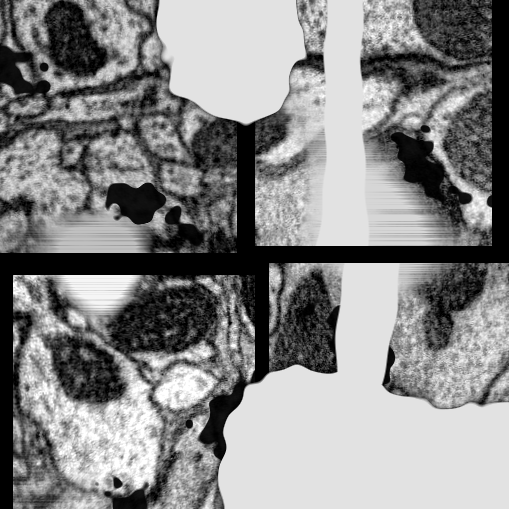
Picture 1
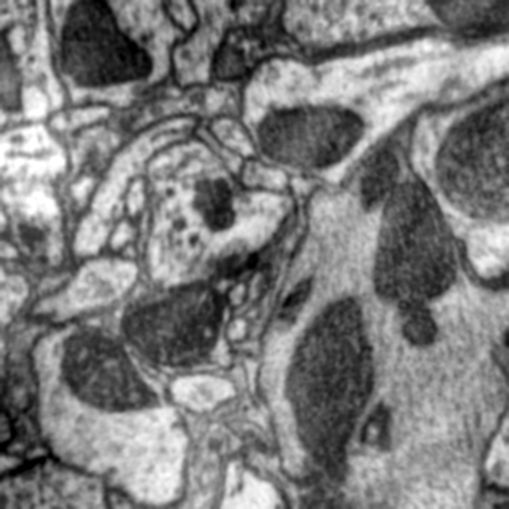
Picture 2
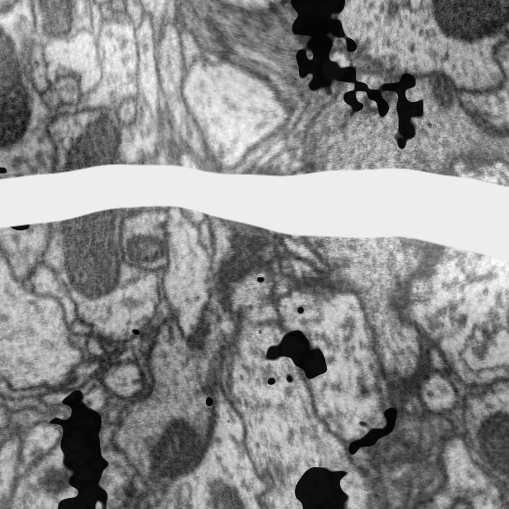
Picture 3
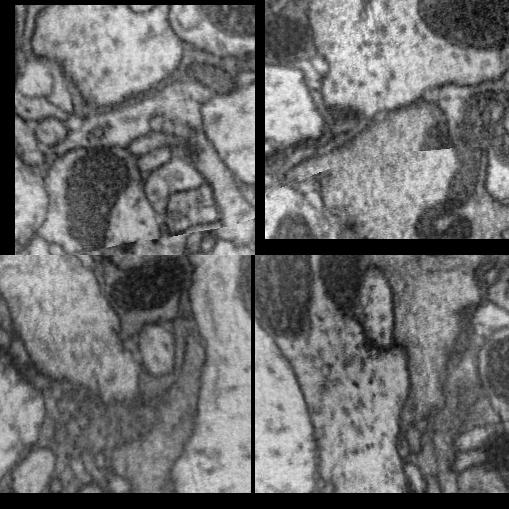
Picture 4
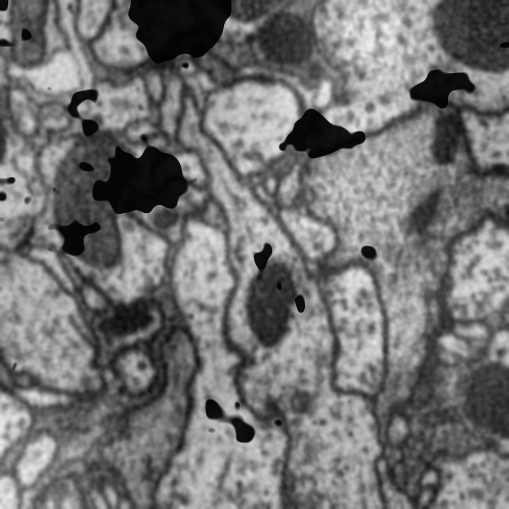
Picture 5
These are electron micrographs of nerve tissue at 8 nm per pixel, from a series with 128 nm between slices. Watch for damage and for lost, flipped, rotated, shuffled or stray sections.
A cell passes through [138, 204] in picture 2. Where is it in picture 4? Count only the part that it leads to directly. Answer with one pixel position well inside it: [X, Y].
[159, 158]

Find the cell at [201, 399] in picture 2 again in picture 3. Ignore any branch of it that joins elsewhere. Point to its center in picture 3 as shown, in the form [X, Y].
[122, 378]

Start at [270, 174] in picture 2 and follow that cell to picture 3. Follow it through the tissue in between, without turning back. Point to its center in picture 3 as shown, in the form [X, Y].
[142, 236]

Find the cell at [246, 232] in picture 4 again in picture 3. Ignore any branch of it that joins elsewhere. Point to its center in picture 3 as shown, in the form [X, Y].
[207, 238]

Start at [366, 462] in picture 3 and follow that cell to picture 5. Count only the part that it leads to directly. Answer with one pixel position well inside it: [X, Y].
[397, 199]

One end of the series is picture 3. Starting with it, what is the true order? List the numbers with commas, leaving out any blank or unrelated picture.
3, 5, 4, 1, 2

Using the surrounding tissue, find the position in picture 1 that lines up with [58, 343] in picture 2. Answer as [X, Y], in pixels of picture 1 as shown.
[48, 359]

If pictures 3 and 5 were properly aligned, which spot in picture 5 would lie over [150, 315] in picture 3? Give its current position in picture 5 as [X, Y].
[156, 293]

